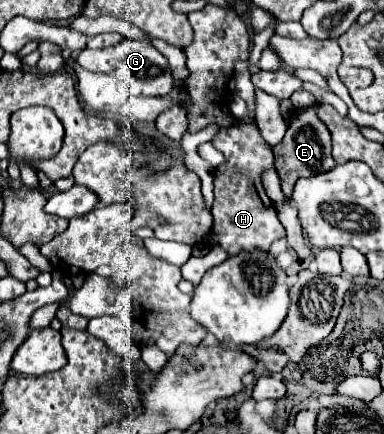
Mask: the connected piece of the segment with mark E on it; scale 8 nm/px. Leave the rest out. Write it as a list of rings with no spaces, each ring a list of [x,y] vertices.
[[[304,107],[304,109],[294,111],[294,119],[292,119],[282,143],[278,143],[274,147],[274,167],[280,175],[282,191],[284,191],[288,201],[292,199],[294,183],[300,177],[312,177],[316,173],[326,173],[336,165],[332,155],[330,155],[330,147],[332,147],[330,145],[330,131],[318,117],[314,117],[314,109]]]

